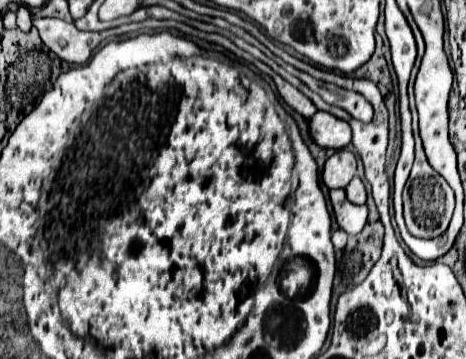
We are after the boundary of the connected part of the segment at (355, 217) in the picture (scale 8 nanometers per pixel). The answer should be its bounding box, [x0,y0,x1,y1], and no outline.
[329,190,367,236]

